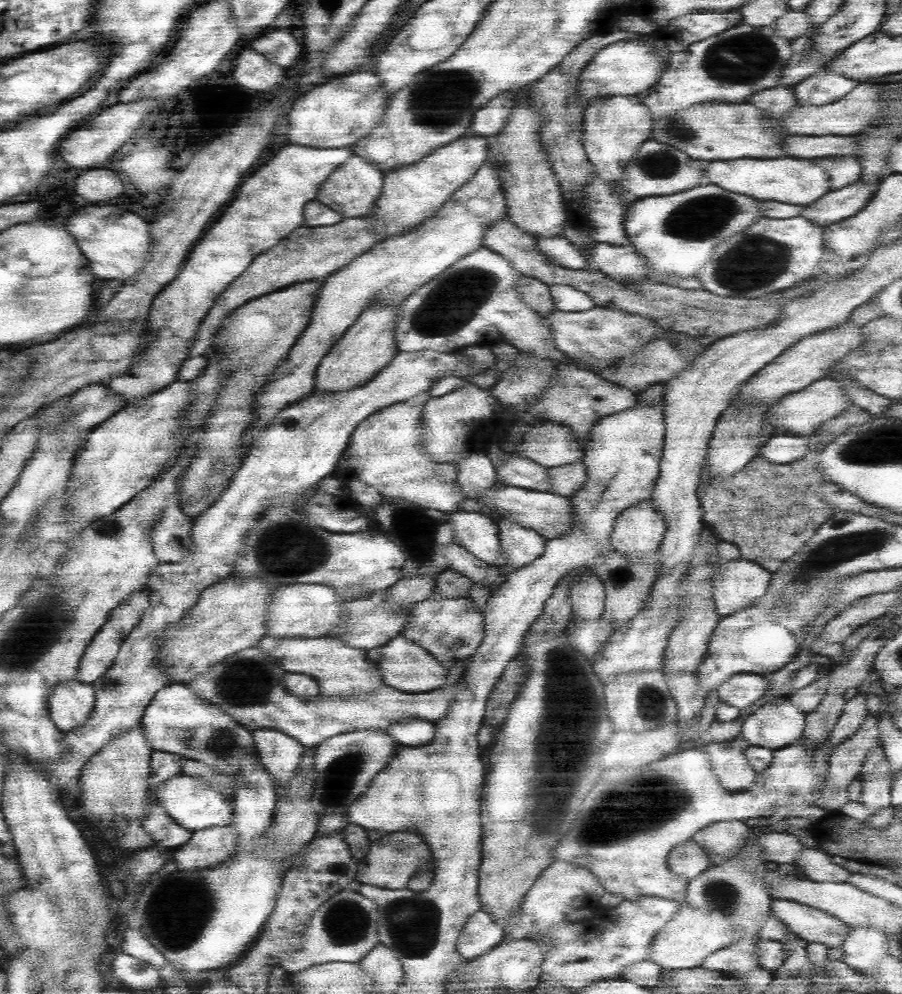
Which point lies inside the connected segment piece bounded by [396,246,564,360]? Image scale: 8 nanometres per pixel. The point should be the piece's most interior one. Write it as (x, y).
(476, 300)

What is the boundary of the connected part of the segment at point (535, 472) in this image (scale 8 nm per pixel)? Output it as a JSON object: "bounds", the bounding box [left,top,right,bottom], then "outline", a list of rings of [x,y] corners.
{"bounds":[496,456,548,490],"outline":[[[510,456],[500,468],[496,468],[498,482],[506,486],[518,486],[526,490],[546,490],[548,478],[548,468],[540,466],[538,462],[532,462],[530,458],[520,458]]]}

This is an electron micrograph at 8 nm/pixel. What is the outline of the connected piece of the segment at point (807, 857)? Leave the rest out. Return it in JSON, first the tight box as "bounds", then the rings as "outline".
{"bounds":[796,848,848,882],"outline":[[[814,848],[800,850],[800,856],[796,856],[796,866],[804,872],[808,880],[816,882],[844,882],[848,880],[848,870],[836,866],[830,860],[830,854]]]}

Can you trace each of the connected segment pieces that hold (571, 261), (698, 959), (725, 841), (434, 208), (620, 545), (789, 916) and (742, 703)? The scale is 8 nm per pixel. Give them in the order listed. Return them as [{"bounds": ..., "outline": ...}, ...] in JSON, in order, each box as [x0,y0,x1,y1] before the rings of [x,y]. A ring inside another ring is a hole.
[{"bounds":[538,236,588,270],"outline":[[[554,236],[554,238],[538,238],[538,250],[546,256],[548,262],[566,268],[566,270],[586,270],[588,256],[580,248],[576,248],[568,238]]]},{"bounds":[648,906,744,970],"outline":[[[682,906],[680,912],[664,928],[660,928],[658,934],[654,936],[648,960],[656,962],[660,966],[668,966],[666,970],[670,970],[670,968],[696,968],[696,966],[702,966],[702,960],[708,954],[728,948],[732,942],[740,940],[742,934],[744,934],[744,930],[734,928],[730,924],[730,920],[720,912],[702,914],[702,910],[698,910],[694,906]]]},{"bounds":[692,820,746,868],"outline":[[[726,820],[726,822],[718,822],[718,824],[710,824],[706,828],[702,828],[692,842],[696,842],[710,858],[710,864],[714,868],[714,864],[718,866],[720,858],[724,856],[726,860],[732,860],[738,850],[744,846],[744,834],[746,834],[746,820]]]},{"bounds":[370,134,488,238],"outline":[[[468,134],[448,146],[434,150],[430,156],[422,158],[412,166],[386,172],[384,190],[374,204],[374,210],[370,212],[378,226],[386,228],[384,238],[402,236],[414,226],[420,226],[424,220],[432,218],[446,202],[450,202],[458,188],[474,178],[474,174],[488,162],[488,154],[488,138]]]},{"bounds":[612,500,666,554],"outline":[[[642,500],[624,510],[614,524],[612,548],[616,554],[654,554],[660,552],[666,524],[664,514],[656,510],[654,500]]]},{"bounds":[772,900,850,960],"outline":[[[772,900],[772,916],[782,920],[796,938],[808,944],[826,944],[828,960],[844,958],[844,940],[850,928],[838,916],[790,900]]]},{"bounds":[718,674,768,708],"outline":[[[734,674],[730,676],[722,686],[718,686],[718,696],[722,704],[730,704],[734,708],[746,708],[752,706],[756,700],[764,696],[768,690],[768,684],[764,676],[760,674]]]}]

